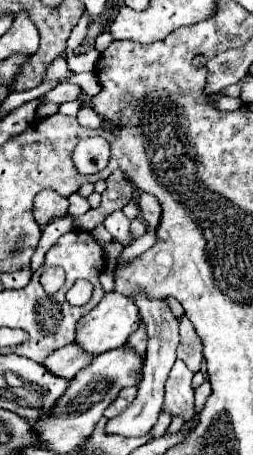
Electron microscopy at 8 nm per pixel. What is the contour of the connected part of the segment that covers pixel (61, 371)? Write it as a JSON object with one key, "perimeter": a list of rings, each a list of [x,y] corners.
{"perimeter":[[[70,343],[58,349],[56,353],[52,353],[48,359],[44,359],[42,365],[56,377],[72,379],[80,369],[90,365],[92,359],[94,357],[88,357],[88,353],[80,353],[80,349],[76,349],[76,345]]]}

